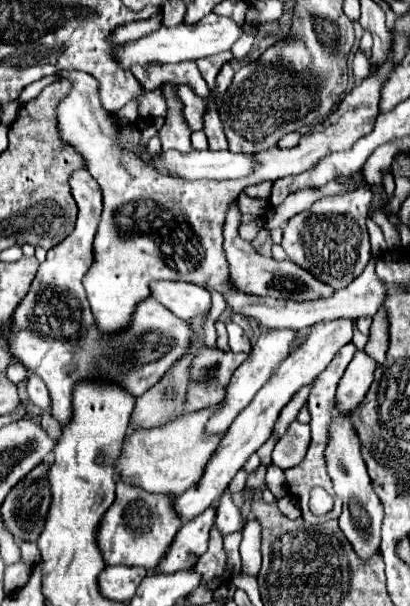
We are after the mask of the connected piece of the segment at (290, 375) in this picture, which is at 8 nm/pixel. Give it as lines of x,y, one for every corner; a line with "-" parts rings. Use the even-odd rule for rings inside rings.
350,320
318,322
318,324
314,324
310,328
310,334
308,334
308,340
304,342
304,346
300,346
300,350
296,350
294,354
290,354
280,364
280,368
258,390
258,394
252,398
252,402
236,416
236,420
232,422
232,426
228,428
228,432
222,436
218,448
212,454
212,458
208,460
200,482
196,482
194,486
190,486
186,492
182,492
178,496
178,500
174,500
174,510
176,510
176,514
178,514
178,518
182,522
188,522
188,520
196,518
208,506
212,506
216,502
216,498
222,496
222,492
228,488
228,484
234,478
234,474
244,466
244,462
248,460
248,456
254,454
270,438
270,434
274,430
274,422
278,420
278,414
286,406
286,402
302,386
314,382
314,378
322,370
326,370
326,366
332,362
332,358
338,354
338,350
344,344
348,344
350,340
352,340
352,322

